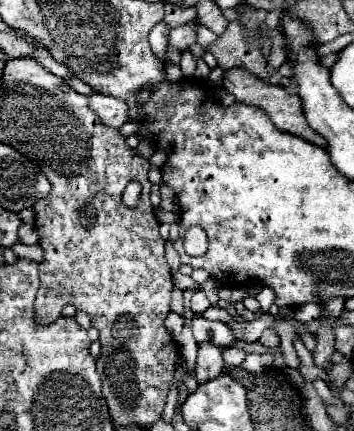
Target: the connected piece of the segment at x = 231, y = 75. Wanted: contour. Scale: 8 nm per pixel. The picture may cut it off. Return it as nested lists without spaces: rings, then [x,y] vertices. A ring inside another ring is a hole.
[[[230,68],[230,70],[226,70],[226,72],[224,72],[224,78],[222,78],[222,86],[224,86],[230,94],[234,94],[234,98],[236,98],[238,102],[242,102],[242,104],[252,104],[252,106],[262,108],[262,110],[268,114],[268,118],[274,122],[274,126],[276,126],[278,130],[288,132],[288,134],[294,134],[294,136],[300,136],[300,138],[304,138],[304,140],[308,140],[308,142],[312,142],[312,144],[316,144],[316,146],[322,146],[322,148],[326,146],[326,140],[324,140],[322,136],[318,136],[318,132],[314,132],[314,130],[306,124],[306,120],[304,120],[304,116],[302,116],[302,104],[300,104],[300,100],[298,100],[296,94],[286,92],[282,86],[270,86],[270,84],[258,80],[252,72],[248,72],[248,70],[244,70],[244,68]]]

